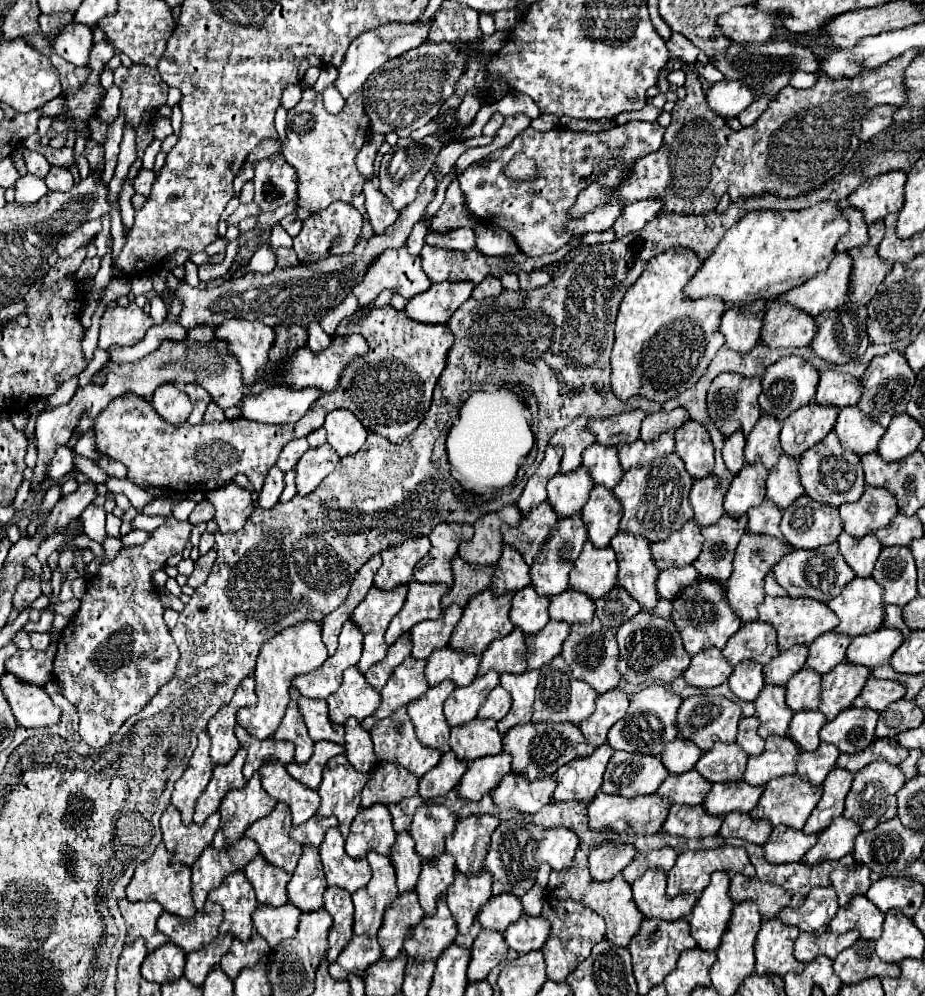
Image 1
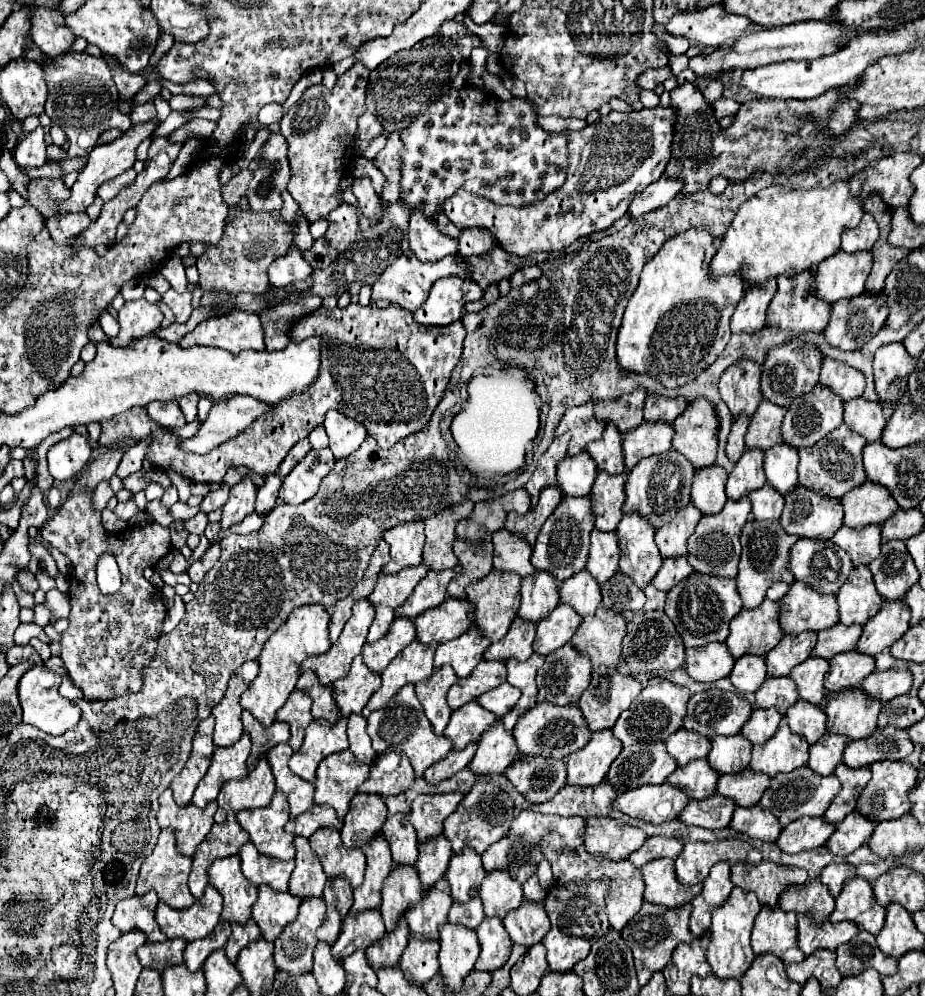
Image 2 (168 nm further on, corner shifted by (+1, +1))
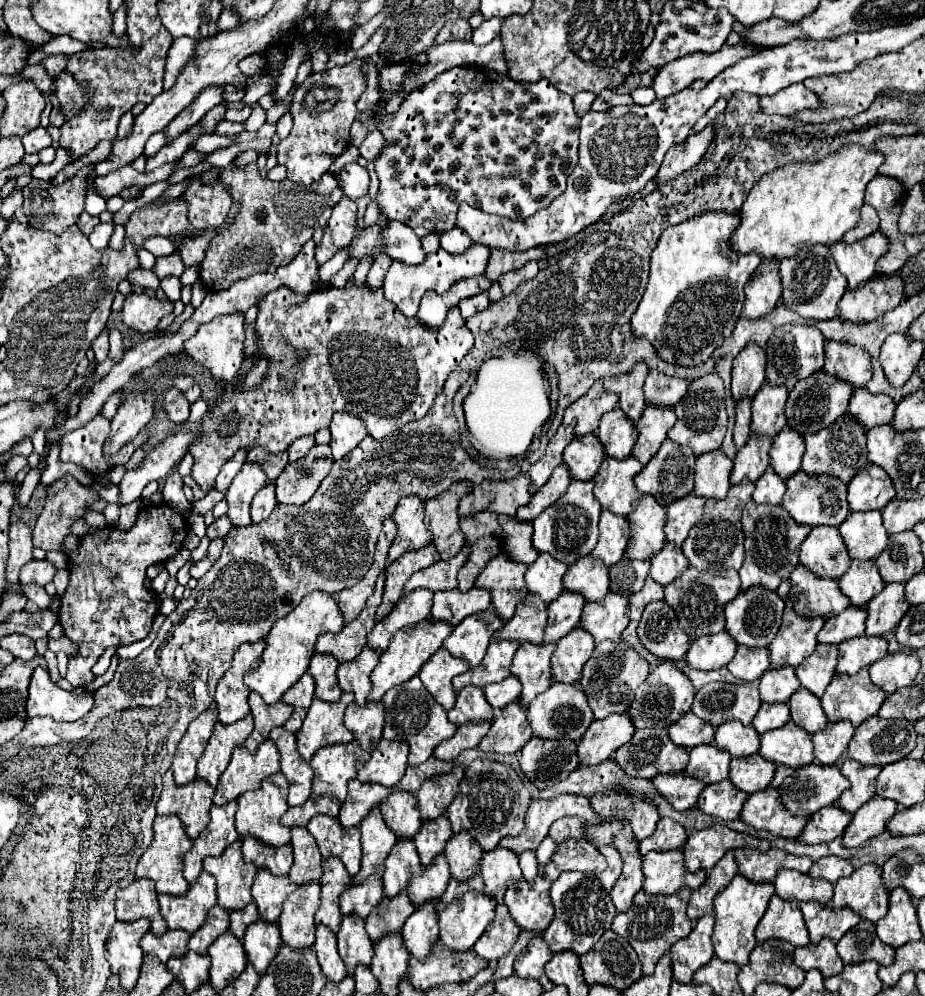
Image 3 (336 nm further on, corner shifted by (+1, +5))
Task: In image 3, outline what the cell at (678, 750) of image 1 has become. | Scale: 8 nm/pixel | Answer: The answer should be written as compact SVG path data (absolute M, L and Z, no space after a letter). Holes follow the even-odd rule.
M692 711L684 713L676 723L672 723L668 727L668 735L670 739L686 749L692 749L694 745L702 745L702 743L712 743L714 741L714 731L716 727L708 721L702 721L700 717L696 717Z

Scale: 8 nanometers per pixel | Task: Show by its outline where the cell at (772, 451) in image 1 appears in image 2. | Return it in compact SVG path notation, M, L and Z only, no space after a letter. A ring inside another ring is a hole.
M762 401L750 419L750 427L746 433L746 447L766 451L766 449L782 443L780 425L782 425L784 413L786 413L784 407Z

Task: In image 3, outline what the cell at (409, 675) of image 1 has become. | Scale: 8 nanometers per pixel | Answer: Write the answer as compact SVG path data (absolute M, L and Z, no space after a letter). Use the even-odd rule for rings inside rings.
M430 617L416 623L414 627L404 627L398 633L394 633L390 647L382 653L378 665L372 671L372 691L368 695L368 701L380 701L388 689L412 679L420 671L420 667L440 649L442 641L452 633L452 625L448 625L446 621L428 621L428 619Z

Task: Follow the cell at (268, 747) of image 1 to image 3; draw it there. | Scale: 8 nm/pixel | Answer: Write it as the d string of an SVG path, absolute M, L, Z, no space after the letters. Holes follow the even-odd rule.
M250 693L250 709L254 715L254 731L250 737L244 741L244 747L248 751L254 751L262 741L268 739L272 727L284 725L284 721L292 715L292 705L286 705L284 701L278 701L274 705L268 705L258 697L258 693Z

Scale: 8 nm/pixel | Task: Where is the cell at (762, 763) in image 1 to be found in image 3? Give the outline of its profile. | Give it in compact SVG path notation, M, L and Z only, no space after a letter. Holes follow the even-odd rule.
M788 721L784 727L772 729L762 735L760 755L764 759L776 761L778 765L788 767L810 765L814 761L810 733L796 725L794 721Z

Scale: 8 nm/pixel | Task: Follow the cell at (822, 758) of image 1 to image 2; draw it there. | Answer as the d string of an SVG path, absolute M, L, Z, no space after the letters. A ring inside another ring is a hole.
M826 733L818 743L810 745L808 767L816 775L832 775L836 765L842 761L842 751L846 747L846 737Z

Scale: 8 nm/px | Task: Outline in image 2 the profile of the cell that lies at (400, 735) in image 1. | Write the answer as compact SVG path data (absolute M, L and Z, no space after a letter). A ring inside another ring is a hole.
M406 685L404 689L400 689L400 693L396 693L396 697L392 697L392 701L388 701L388 705L380 711L374 711L368 717L368 735L372 739L372 747L378 755L386 753L386 751L398 751L404 753L412 767L416 777L422 777L422 773L434 765L436 761L442 761L444 755L452 749L452 745L448 745L446 737L436 737L432 733L432 725L426 719L424 711L420 709L420 703L416 701L414 695L414 685Z

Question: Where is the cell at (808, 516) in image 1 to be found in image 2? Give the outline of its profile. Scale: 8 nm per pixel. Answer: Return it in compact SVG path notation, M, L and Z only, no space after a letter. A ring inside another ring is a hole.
M798 485L798 489L784 497L786 507L780 523L786 533L808 539L828 541L842 527L840 499L820 497Z

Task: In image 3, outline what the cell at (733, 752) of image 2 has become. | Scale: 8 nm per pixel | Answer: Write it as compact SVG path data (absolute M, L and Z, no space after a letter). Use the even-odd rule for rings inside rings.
M728 721L716 729L714 745L726 749L732 757L748 757L758 753L760 737L754 727L744 727L738 721Z

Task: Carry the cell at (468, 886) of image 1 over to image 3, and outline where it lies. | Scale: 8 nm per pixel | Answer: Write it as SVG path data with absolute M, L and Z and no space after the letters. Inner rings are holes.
M460 831L454 833L444 849L444 855L450 865L450 873L454 879L468 879L476 873L480 873L480 859L482 859L482 849L476 845L476 841Z

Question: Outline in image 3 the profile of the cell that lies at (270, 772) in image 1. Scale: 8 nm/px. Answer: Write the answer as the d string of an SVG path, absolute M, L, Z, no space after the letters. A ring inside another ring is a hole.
M274 727L270 739L280 751L280 769L288 779L288 805L302 805L310 797L312 787L312 767L304 761L296 749L294 733L288 733L284 727Z

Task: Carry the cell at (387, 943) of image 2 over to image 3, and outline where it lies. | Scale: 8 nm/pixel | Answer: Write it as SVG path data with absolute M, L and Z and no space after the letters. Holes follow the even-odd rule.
M400 891L392 899L384 897L380 905L366 917L366 933L372 941L378 941L384 933L398 933L414 909L416 907L408 899L406 891Z

